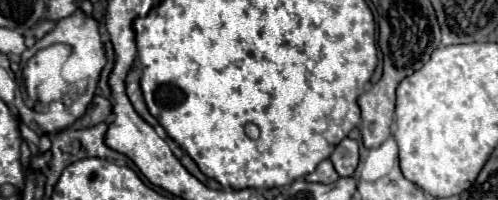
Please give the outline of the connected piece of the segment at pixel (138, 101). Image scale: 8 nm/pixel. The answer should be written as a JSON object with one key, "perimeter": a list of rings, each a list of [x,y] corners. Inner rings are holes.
{"perimeter":[[[130,70],[128,78],[126,78],[126,94],[134,106],[134,110],[152,126],[158,126],[158,120],[148,112],[146,108],[146,102],[144,102],[144,96],[142,96],[142,90],[140,90],[140,72],[138,70]]]}

